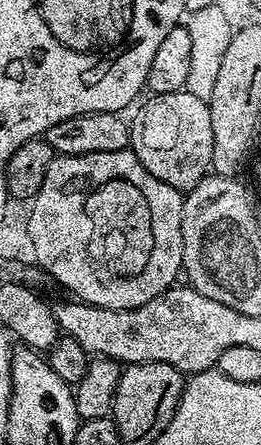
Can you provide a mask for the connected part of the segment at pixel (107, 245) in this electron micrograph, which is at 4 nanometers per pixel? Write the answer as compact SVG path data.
M124 150L121 152L102 152L101 154L85 154L84 156L61 156L56 155L54 160L49 162L49 170L45 170L45 182L41 182L41 190L37 190L34 200L30 201L29 208L31 213L27 216L27 236L31 239L31 248L35 251L33 256L34 263L38 264L40 268L47 271L48 276L51 277L52 281L56 285L60 284L63 288L68 288L71 291L72 297L78 298L84 304L92 304L98 308L112 308L120 312L123 308L136 308L137 306L145 306L145 302L149 302L153 298L157 298L162 292L167 291L168 288L172 287L176 283L175 280L180 279L181 269L183 267L183 239L181 238L181 210L183 209L183 197L184 193L178 188L169 186L165 182L161 182L157 178L153 178L153 174L149 174L149 170L145 170L145 166L141 166L141 162L135 153L130 150Z

